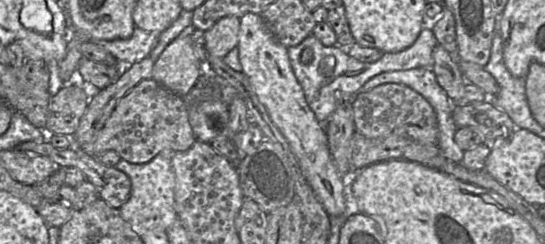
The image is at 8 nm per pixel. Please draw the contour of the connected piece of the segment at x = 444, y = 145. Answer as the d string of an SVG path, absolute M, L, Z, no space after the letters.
M418 67L409 70L394 70L380 73L379 75L376 75L370 80L368 80L359 90L359 92L356 93L355 97L359 93L368 92L373 88L386 83L399 83L406 85L418 92L429 102L437 116L438 148L441 154L450 161L460 163L463 158L464 151L459 148L459 146L454 140L454 135L458 128L455 125L452 117L453 105L445 90L437 82L436 76L433 71L433 67Z

